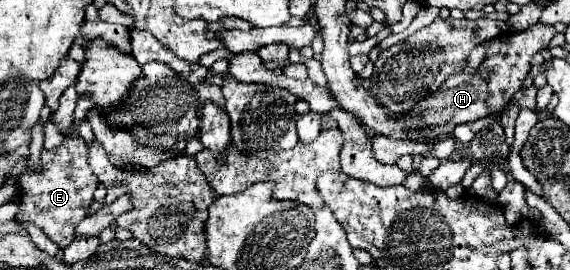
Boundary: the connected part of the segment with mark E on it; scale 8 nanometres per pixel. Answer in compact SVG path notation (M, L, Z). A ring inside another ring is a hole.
M73 129L63 133L63 143L51 151L41 151L39 169L23 169L19 175L19 195L21 211L19 219L37 225L51 241L61 249L69 247L73 241L73 229L87 215L87 209L93 201L93 191L99 185L97 175L89 169L89 149L87 143Z

